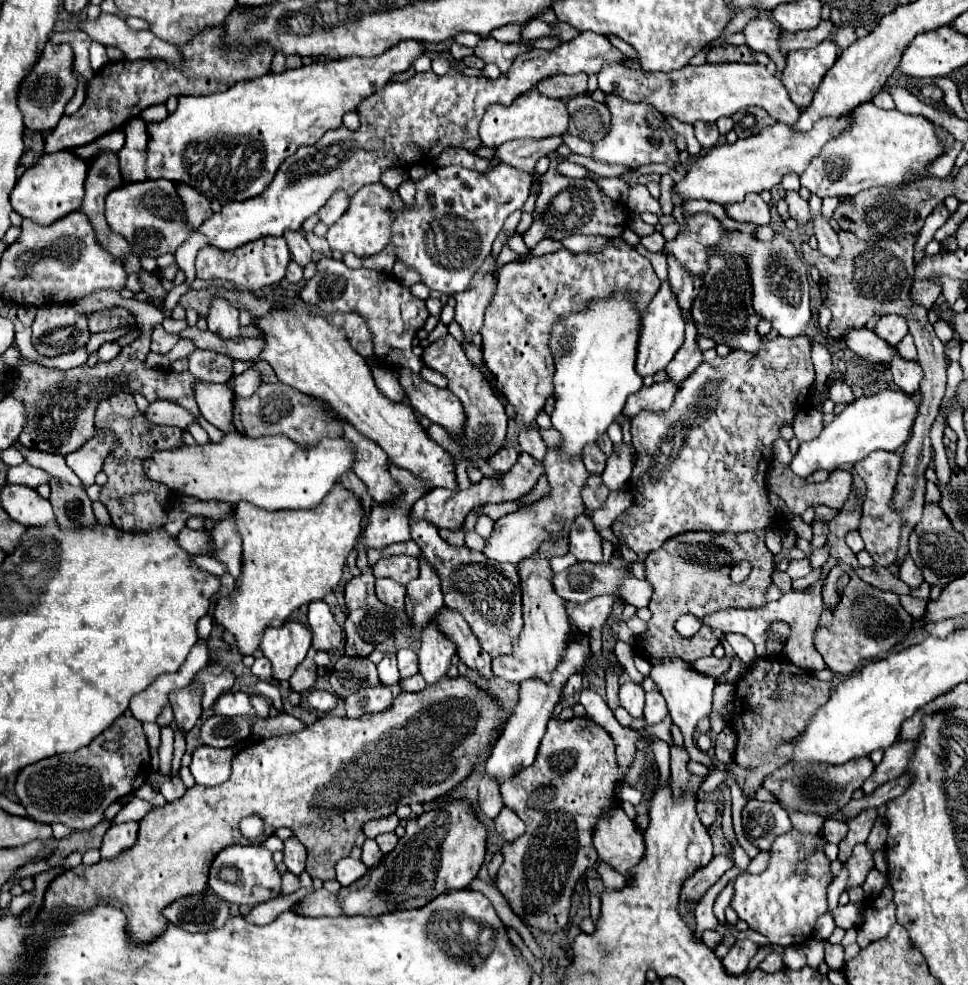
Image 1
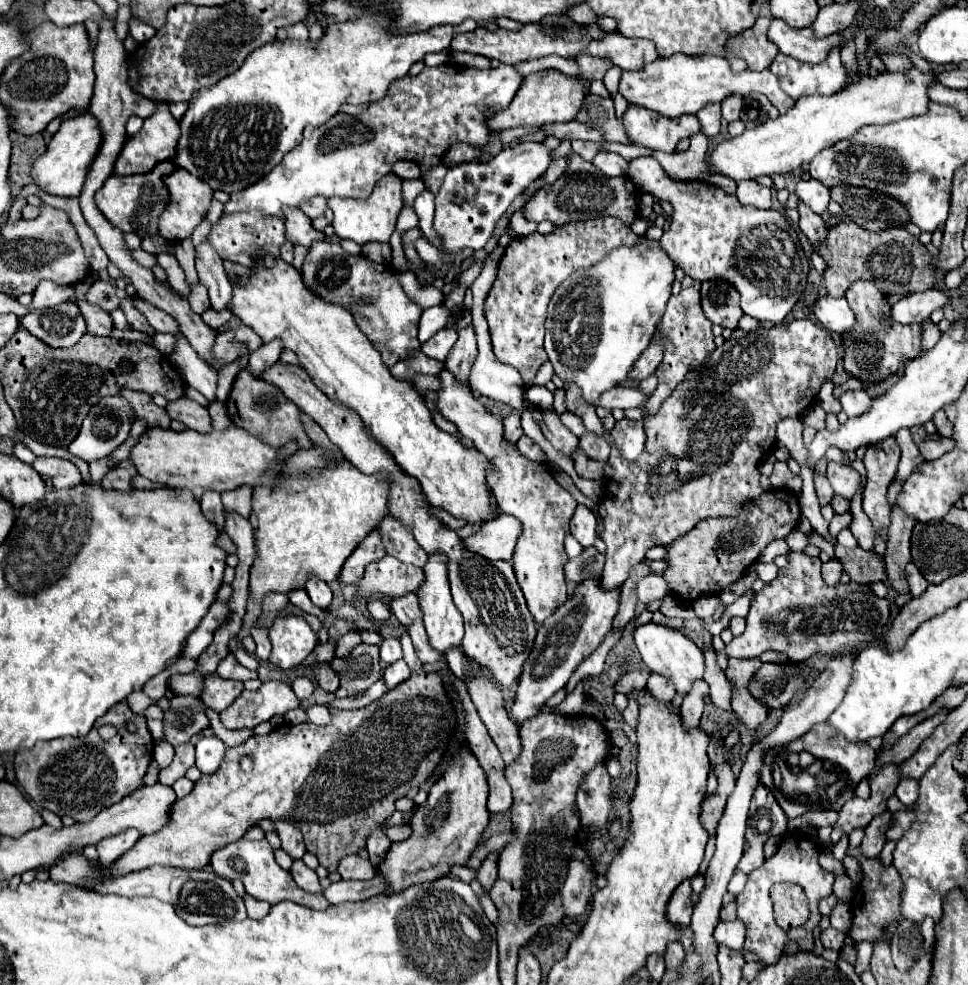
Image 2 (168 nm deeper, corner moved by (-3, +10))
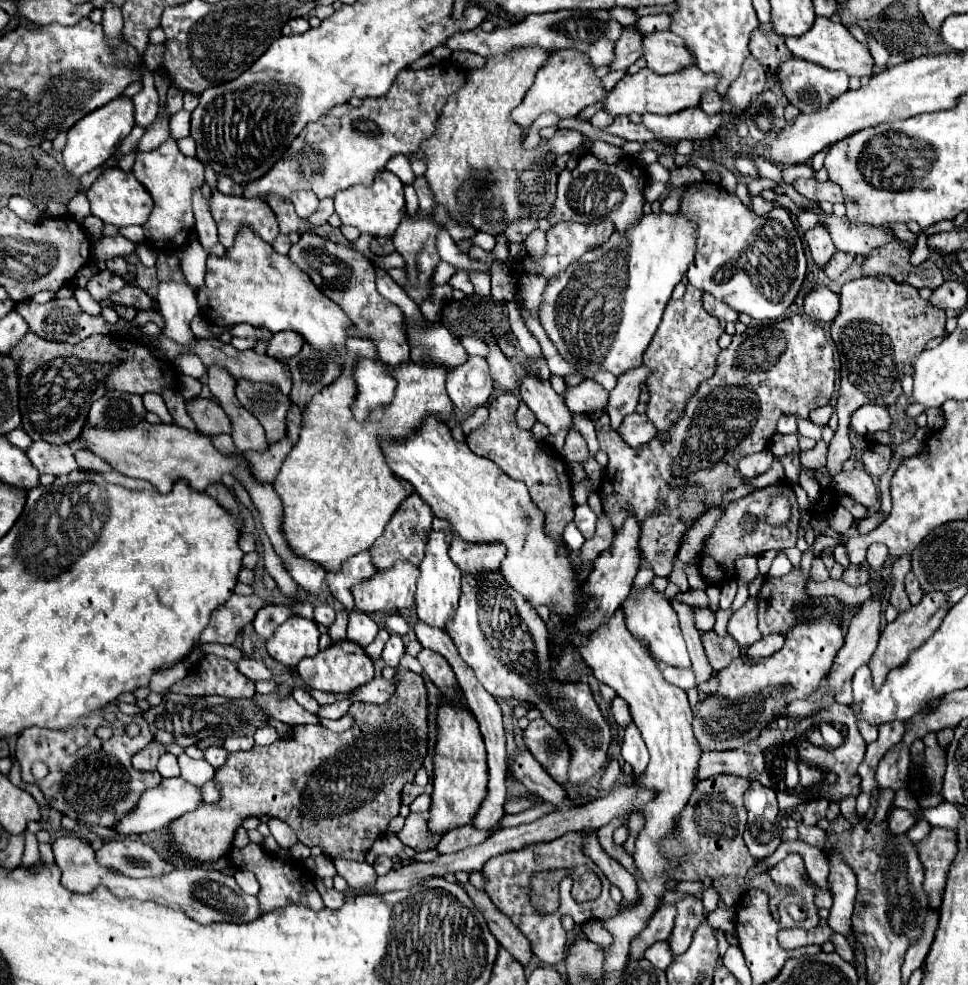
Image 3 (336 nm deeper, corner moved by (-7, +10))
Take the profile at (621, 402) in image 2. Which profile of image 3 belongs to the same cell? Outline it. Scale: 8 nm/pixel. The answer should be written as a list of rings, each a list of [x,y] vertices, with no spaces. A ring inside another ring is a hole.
[[[583,380],[577,386],[565,386],[563,402],[573,414],[597,412],[607,406],[609,392],[603,390],[595,380]]]

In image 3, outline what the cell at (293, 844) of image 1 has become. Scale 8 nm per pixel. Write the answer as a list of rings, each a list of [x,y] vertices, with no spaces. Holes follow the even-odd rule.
[[[271,818],[271,820],[267,822],[267,826],[269,826],[269,830],[271,830],[271,836],[279,842],[279,846],[289,848],[289,846],[293,846],[293,844],[297,842],[295,832],[293,832],[283,820],[279,820],[279,818]]]

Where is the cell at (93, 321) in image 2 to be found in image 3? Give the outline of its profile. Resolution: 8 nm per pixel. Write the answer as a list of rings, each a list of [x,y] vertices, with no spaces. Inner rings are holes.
[[[75,288],[75,300],[87,314],[101,314],[101,304],[91,298],[87,288]]]

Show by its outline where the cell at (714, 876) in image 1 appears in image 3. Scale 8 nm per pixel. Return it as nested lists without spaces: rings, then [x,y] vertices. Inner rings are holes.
[[[663,904],[647,922],[647,926],[631,940],[631,950],[629,950],[629,962],[641,960],[643,952],[653,946],[659,940],[667,940],[673,930],[673,920],[675,920],[675,906],[673,904]]]

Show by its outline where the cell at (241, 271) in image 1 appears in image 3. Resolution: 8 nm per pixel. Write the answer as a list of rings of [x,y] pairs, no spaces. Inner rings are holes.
[[[213,190],[209,208],[219,230],[219,242],[225,248],[233,246],[235,234],[239,232],[239,226],[243,222],[251,224],[255,232],[269,244],[273,244],[273,240],[279,234],[275,214],[261,198],[245,198],[245,196],[221,194],[219,190]]]

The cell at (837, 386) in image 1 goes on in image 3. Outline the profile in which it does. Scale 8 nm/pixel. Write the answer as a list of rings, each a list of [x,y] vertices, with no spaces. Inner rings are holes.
[[[863,406],[851,416],[851,426],[857,434],[873,434],[891,428],[891,416],[883,406]]]

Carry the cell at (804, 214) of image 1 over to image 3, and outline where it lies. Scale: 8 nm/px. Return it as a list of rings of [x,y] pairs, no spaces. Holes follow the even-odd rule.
[[[815,226],[813,230],[805,232],[805,240],[809,244],[811,256],[817,264],[817,268],[825,268],[825,264],[831,260],[831,256],[835,254],[835,244],[831,242],[831,236],[827,234],[827,230],[823,230],[821,226]]]

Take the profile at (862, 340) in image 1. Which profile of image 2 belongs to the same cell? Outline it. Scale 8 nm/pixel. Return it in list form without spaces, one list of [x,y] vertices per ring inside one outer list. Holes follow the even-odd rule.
[[[821,296],[813,306],[813,314],[829,332],[839,336],[845,332],[851,332],[853,326],[857,324],[857,318],[845,298],[833,300],[833,298]]]

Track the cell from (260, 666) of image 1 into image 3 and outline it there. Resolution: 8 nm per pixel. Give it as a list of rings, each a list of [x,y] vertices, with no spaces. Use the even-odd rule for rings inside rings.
[[[265,606],[257,612],[253,626],[255,626],[259,636],[269,638],[275,632],[275,628],[279,624],[283,624],[289,616],[293,616],[293,612],[287,606]]]

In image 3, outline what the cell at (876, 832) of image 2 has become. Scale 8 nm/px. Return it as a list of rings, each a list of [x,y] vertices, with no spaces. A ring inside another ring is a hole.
[[[893,808],[891,816],[889,816],[889,832],[891,834],[905,834],[917,820],[919,820],[917,814],[913,814],[909,810]]]

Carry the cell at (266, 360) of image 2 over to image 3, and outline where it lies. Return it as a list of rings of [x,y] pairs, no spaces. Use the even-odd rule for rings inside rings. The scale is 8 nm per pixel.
[[[283,330],[283,332],[277,332],[269,340],[267,356],[277,358],[277,360],[289,360],[291,356],[299,354],[299,350],[301,350],[303,344],[305,344],[305,340],[303,340],[301,334],[293,332],[293,330]]]

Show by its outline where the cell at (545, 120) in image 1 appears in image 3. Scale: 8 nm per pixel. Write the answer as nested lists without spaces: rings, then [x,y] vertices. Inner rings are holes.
[[[557,50],[549,56],[547,64],[537,72],[537,78],[533,82],[533,86],[527,90],[523,102],[511,112],[511,118],[521,126],[521,128],[529,128],[533,124],[533,120],[543,114],[543,112],[555,112],[561,118],[575,118],[585,106],[595,104],[599,100],[605,98],[605,88],[601,86],[601,78],[595,76],[595,68],[591,66],[591,60],[587,58],[587,54],[579,52],[579,50]]]

